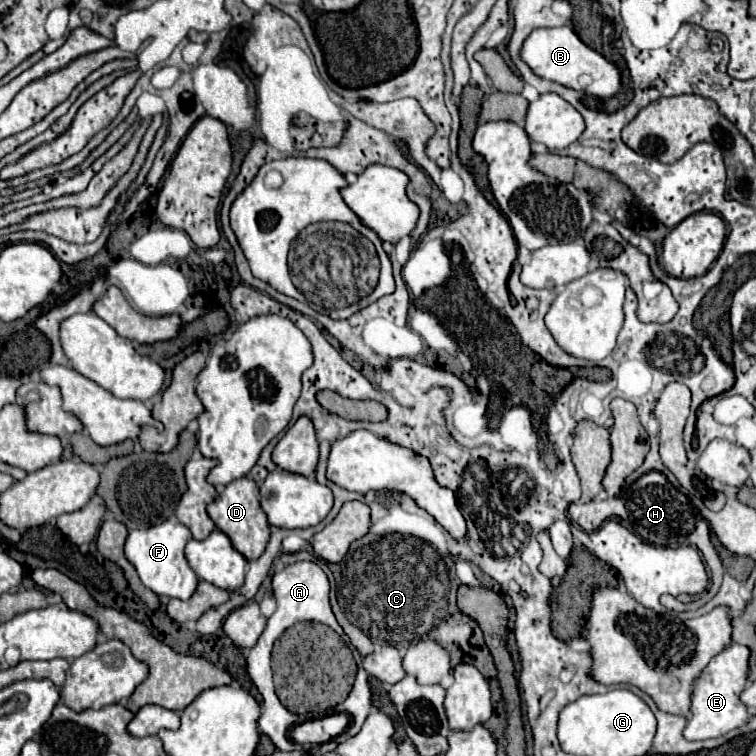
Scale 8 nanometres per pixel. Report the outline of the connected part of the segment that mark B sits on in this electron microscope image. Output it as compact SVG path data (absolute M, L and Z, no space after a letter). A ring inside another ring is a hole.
M572 25L564 27L554 27L554 29L538 29L530 33L530 39L526 39L524 49L522 49L522 59L530 65L530 69L550 81L556 81L560 85L590 93L600 99L608 99L620 93L622 81L620 81L620 71L618 67L608 61L602 53L590 49L574 31ZM582 77L588 77L582 81Z

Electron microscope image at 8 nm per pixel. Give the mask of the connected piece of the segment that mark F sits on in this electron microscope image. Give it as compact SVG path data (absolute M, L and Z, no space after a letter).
M176 519L154 525L150 529L132 531L126 539L126 559L136 567L142 583L148 589L152 589L156 595L166 595L186 601L192 597L192 593L198 587L198 577L190 569L184 557L184 547L190 541L190 537L192 537L190 529L178 523Z

